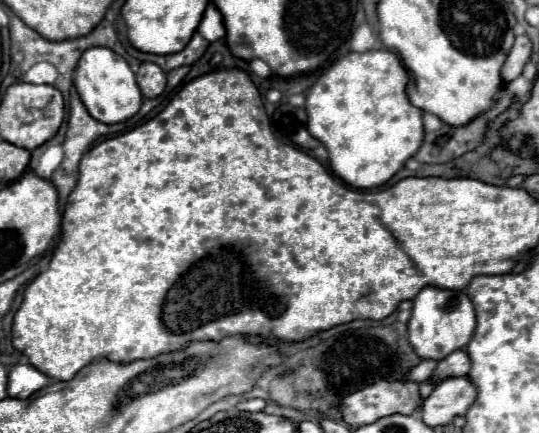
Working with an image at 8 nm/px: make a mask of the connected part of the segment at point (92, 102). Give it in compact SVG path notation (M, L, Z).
M90 47L90 51L82 53L82 59L78 61L76 73L74 73L74 87L88 109L88 113L106 125L122 123L138 113L142 105L142 93L136 85L136 77L130 69L130 65L112 49L106 47Z

